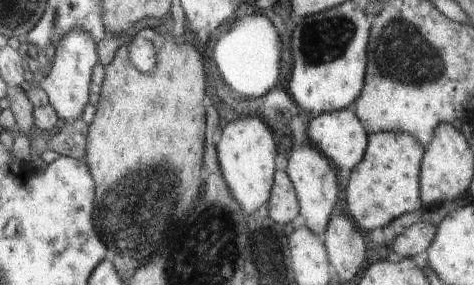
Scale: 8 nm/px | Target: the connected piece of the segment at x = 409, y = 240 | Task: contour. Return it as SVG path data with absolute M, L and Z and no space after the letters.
M419 221L405 229L391 245L393 252L411 258L426 251L433 242L436 235L436 228L429 221Z

